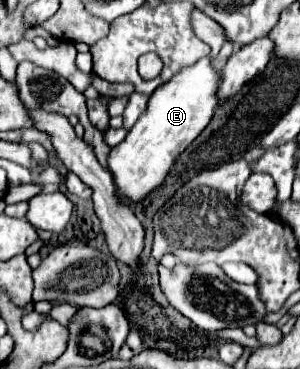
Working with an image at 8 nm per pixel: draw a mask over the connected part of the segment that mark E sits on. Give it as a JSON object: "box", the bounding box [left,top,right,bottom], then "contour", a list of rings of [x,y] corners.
{"box":[108,57,222,201],"contour":[[[202,57],[194,65],[182,67],[150,95],[146,111],[128,131],[126,139],[112,147],[108,157],[108,169],[114,175],[118,195],[140,201],[164,181],[180,151],[184,151],[184,147],[188,147],[210,123],[218,107],[220,81],[222,75],[214,69],[212,57]]]}

